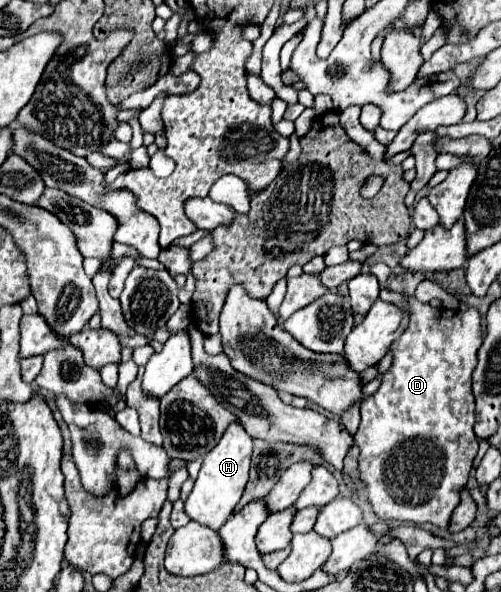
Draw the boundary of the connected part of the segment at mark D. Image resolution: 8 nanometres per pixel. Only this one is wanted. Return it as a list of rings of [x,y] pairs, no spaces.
[[[407,296],[407,304],[411,308],[411,322],[401,338],[391,344],[393,366],[383,374],[379,390],[361,402],[361,424],[355,434],[355,444],[361,448],[359,472],[367,484],[367,496],[373,512],[379,518],[417,524],[429,522],[447,530],[451,514],[459,504],[459,492],[465,488],[477,456],[471,372],[477,366],[477,350],[483,340],[481,316],[475,308],[431,308],[411,296]]]

